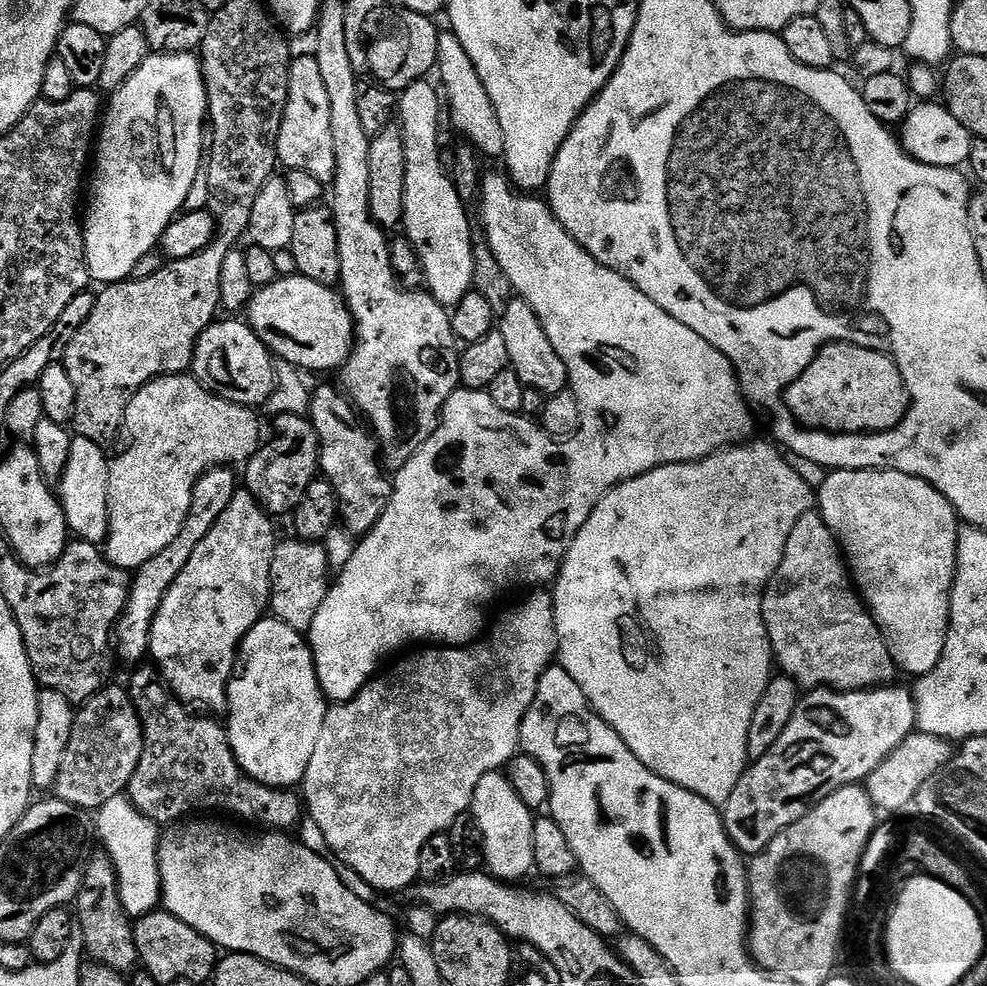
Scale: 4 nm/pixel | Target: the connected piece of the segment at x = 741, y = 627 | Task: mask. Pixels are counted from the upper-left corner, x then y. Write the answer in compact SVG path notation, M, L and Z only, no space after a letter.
M756 438L751 442L734 444L698 462L655 468L622 482L617 488L611 488L596 503L596 509L590 518L586 518L582 530L578 530L552 592L552 606L556 610L558 664L566 670L566 674L570 674L570 678L574 678L574 682L578 682L578 690L582 690L588 699L589 708L593 708L616 731L618 738L626 742L629 750L651 772L717 806L723 806L730 794L734 794L734 786L738 786L744 769L750 763L746 746L750 718L754 718L758 701L762 699L762 694L766 694L766 686L774 675L774 657L762 614L764 592L782 562L782 554L786 554L790 530L794 530L798 518L814 508L813 485L811 488L804 481L803 474L775 443L765 440Z

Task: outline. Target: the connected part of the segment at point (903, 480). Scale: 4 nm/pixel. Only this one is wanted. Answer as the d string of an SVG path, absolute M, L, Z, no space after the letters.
M832 470L827 473L828 476L818 484L818 511L820 517L826 522L826 526L836 536L837 542L840 543L841 553L848 565L849 573L852 577L852 583L857 592L860 593L860 599L864 601L865 608L874 618L890 654L894 658L897 669L901 673L909 672L912 678L919 678L930 674L934 666L944 653L944 643L948 633L948 619L950 618L950 602L952 601L952 583L956 580L956 547L960 537L960 528L958 527L958 517L952 503L942 495L934 486L927 484L922 478L914 478L910 474L901 472L890 472L887 470Z

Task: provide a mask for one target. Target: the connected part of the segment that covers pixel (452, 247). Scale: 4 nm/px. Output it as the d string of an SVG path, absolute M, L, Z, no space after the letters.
M427 79L416 80L401 91L397 99L396 116L403 134L403 150L406 157L405 189L403 191L402 230L419 256L420 268L423 270L425 287L429 295L445 306L455 306L458 301L471 291L473 280L474 239L470 218L466 212L466 202L458 194L451 175L444 170L438 144L438 124L442 98L439 91Z

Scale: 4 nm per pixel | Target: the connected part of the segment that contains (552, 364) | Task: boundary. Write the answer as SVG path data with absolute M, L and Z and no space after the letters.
M513 298L509 302L506 312L498 318L498 331L508 344L506 354L509 369L524 383L525 388L540 391L545 398L568 388L568 371L562 360L554 354L554 348L550 346L550 340L546 338L538 316L526 301Z

